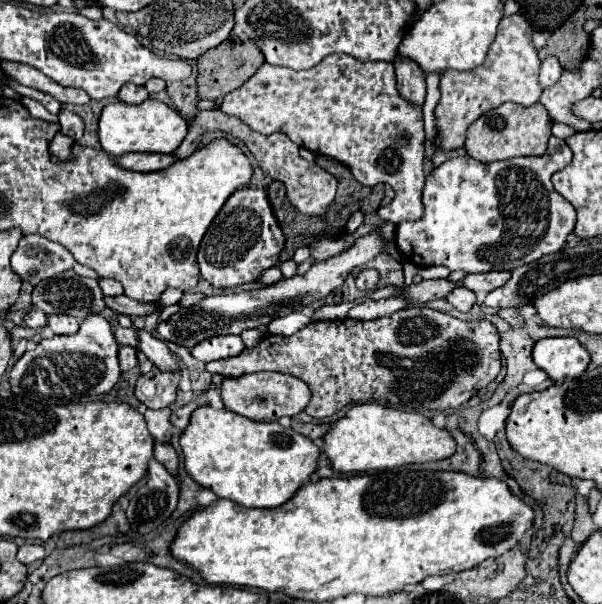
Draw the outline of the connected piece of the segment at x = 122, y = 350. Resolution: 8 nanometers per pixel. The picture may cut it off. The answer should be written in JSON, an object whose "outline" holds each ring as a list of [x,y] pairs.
{"outline":[[[119,347],[119,363],[121,363],[121,371],[129,371],[133,367],[137,367],[137,357],[135,357],[137,349],[133,347]]]}

